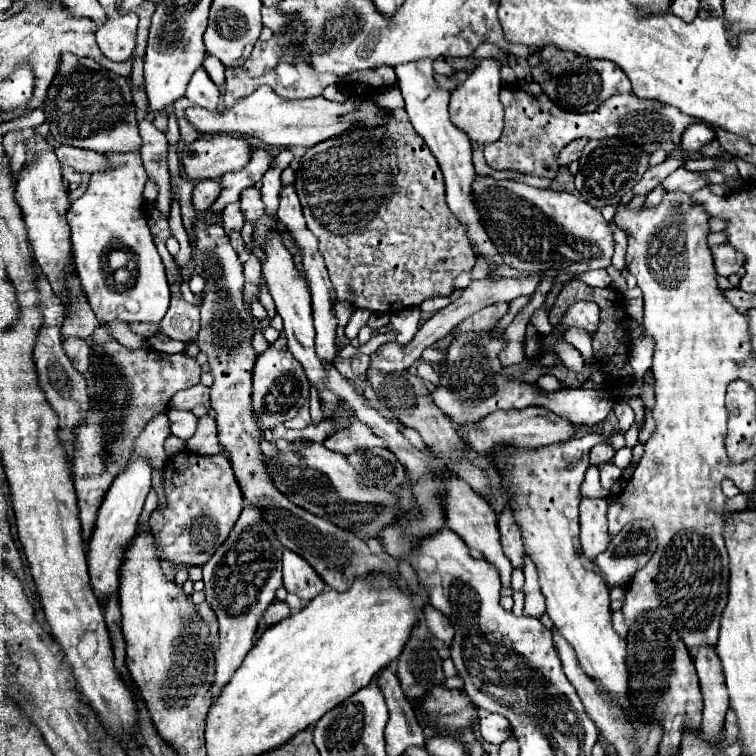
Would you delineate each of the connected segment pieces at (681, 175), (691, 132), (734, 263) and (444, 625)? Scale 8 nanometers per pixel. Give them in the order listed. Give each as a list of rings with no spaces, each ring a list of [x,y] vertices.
[[[684,167],[676,169],[674,173],[670,173],[670,175],[664,179],[664,183],[662,183],[662,187],[664,187],[666,193],[670,193],[670,191],[694,193],[694,191],[702,189],[702,185],[708,185],[708,181],[706,181],[702,175],[698,175],[698,173],[686,171]]]
[[[696,123],[690,125],[690,129],[686,129],[680,145],[686,153],[698,153],[704,145],[710,145],[712,141],[714,141],[714,131],[704,123]]]
[[[722,243],[722,245],[712,247],[710,251],[712,251],[712,257],[714,257],[714,269],[716,269],[718,275],[730,277],[742,267],[742,259],[744,259],[742,253],[738,253],[730,245]]]
[[[432,605],[424,607],[424,617],[426,617],[426,623],[428,623],[428,627],[436,639],[440,639],[444,643],[452,641],[454,629],[450,629],[450,623],[446,621],[446,617],[442,617],[438,611],[434,611]]]

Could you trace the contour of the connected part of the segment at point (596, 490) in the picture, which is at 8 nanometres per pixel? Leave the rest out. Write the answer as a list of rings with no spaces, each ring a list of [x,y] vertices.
[[[591,465],[585,474],[581,485],[581,495],[593,498],[606,498],[610,494],[600,484],[599,470],[596,465]]]

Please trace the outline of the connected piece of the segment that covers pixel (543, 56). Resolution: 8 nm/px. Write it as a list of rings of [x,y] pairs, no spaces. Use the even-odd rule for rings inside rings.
[[[552,45],[540,51],[540,63],[532,69],[532,79],[560,109],[574,113],[588,113],[598,109],[608,97],[618,93],[632,93],[630,79],[612,61],[590,61],[574,53],[562,53]]]

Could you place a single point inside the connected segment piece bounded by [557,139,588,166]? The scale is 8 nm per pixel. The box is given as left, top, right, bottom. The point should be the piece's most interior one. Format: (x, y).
(573, 151)

